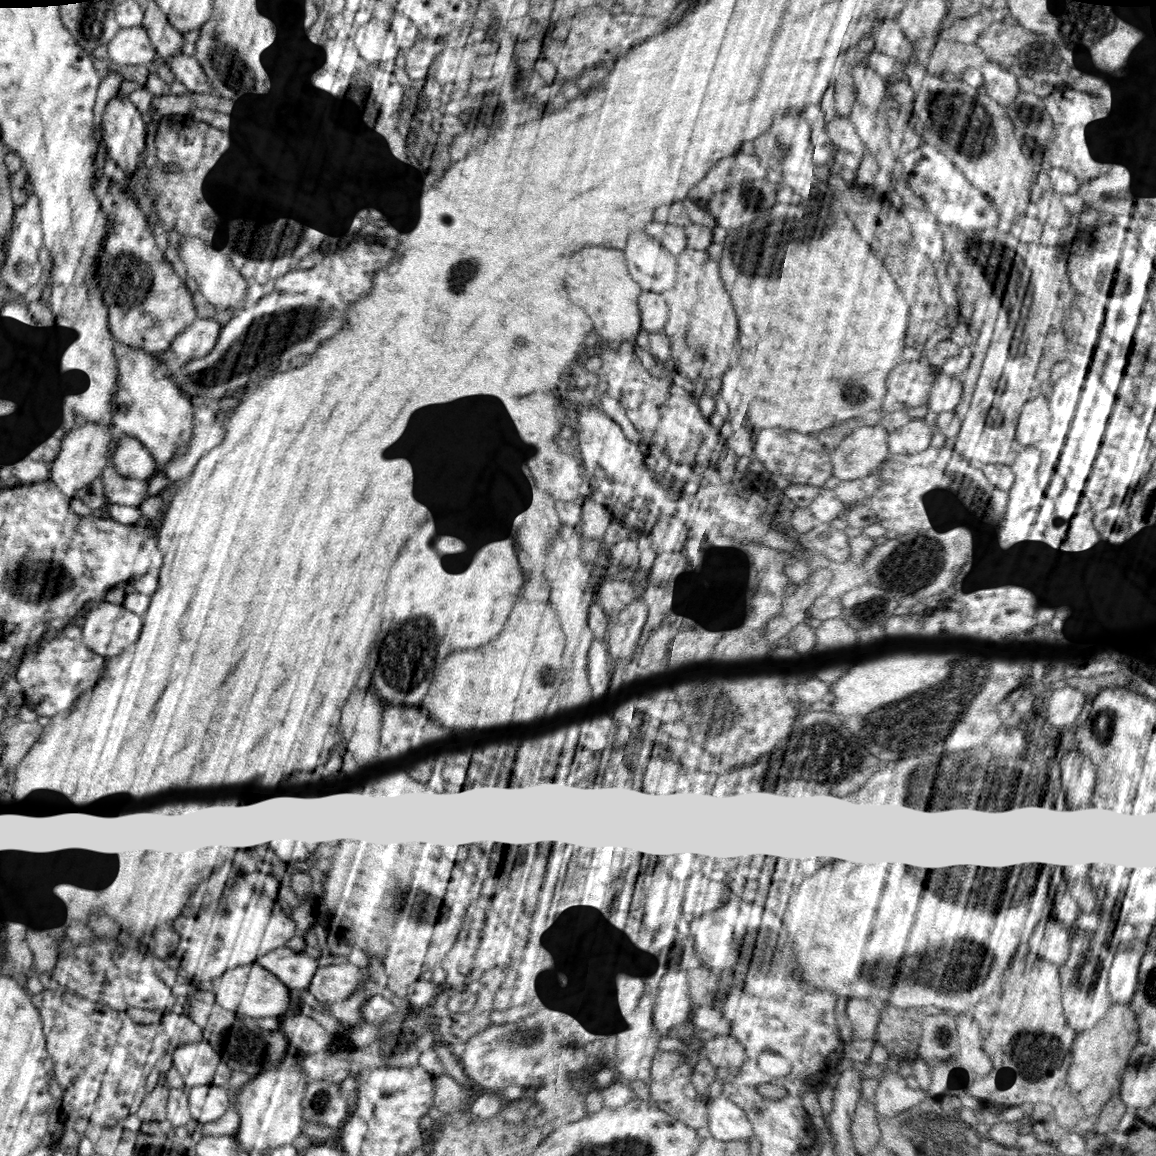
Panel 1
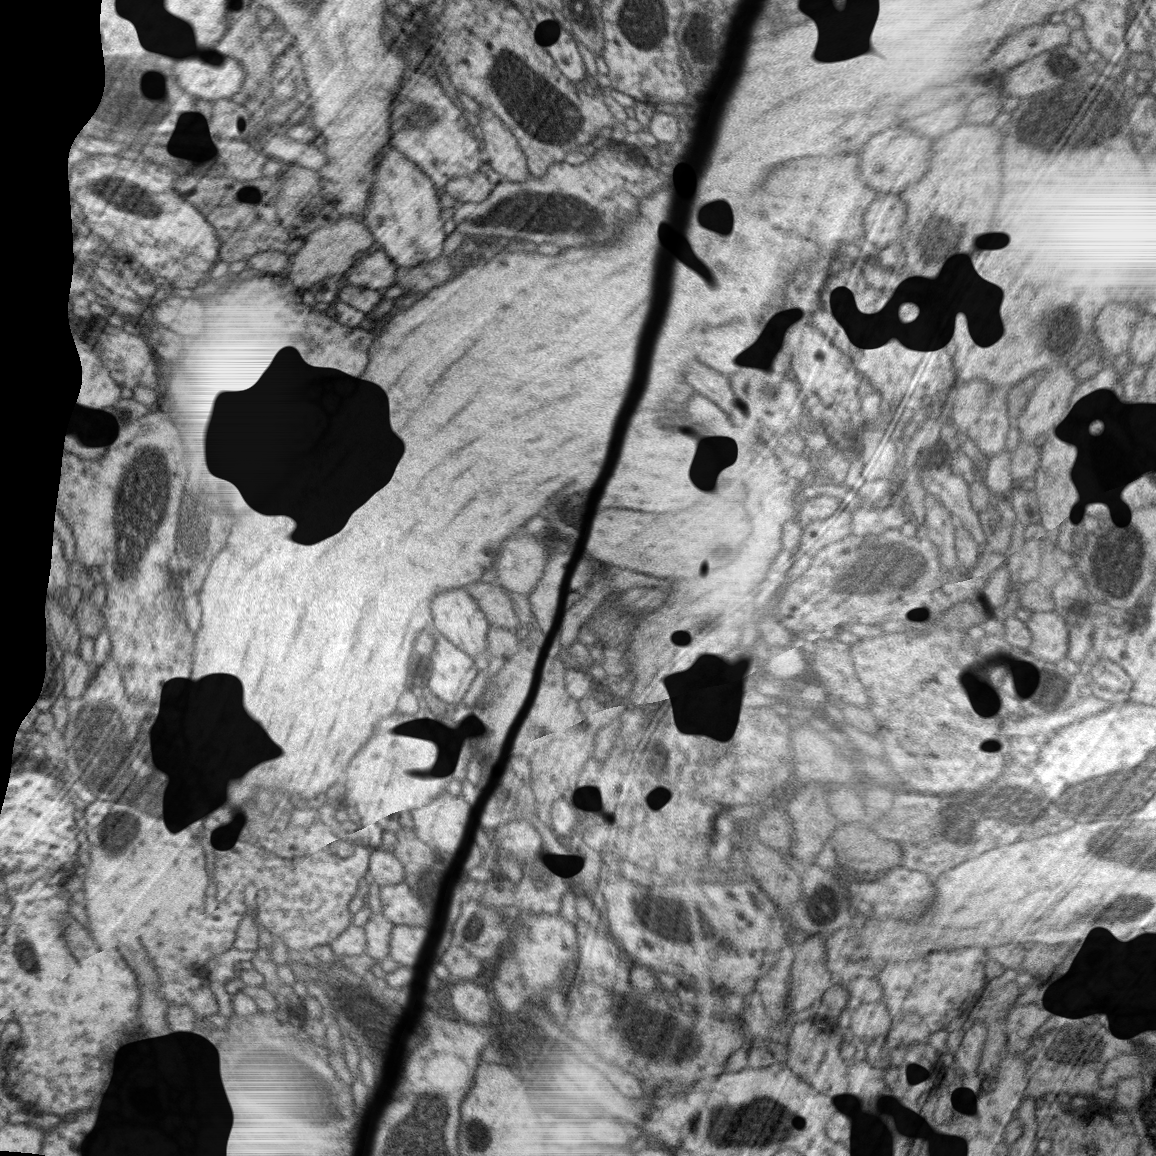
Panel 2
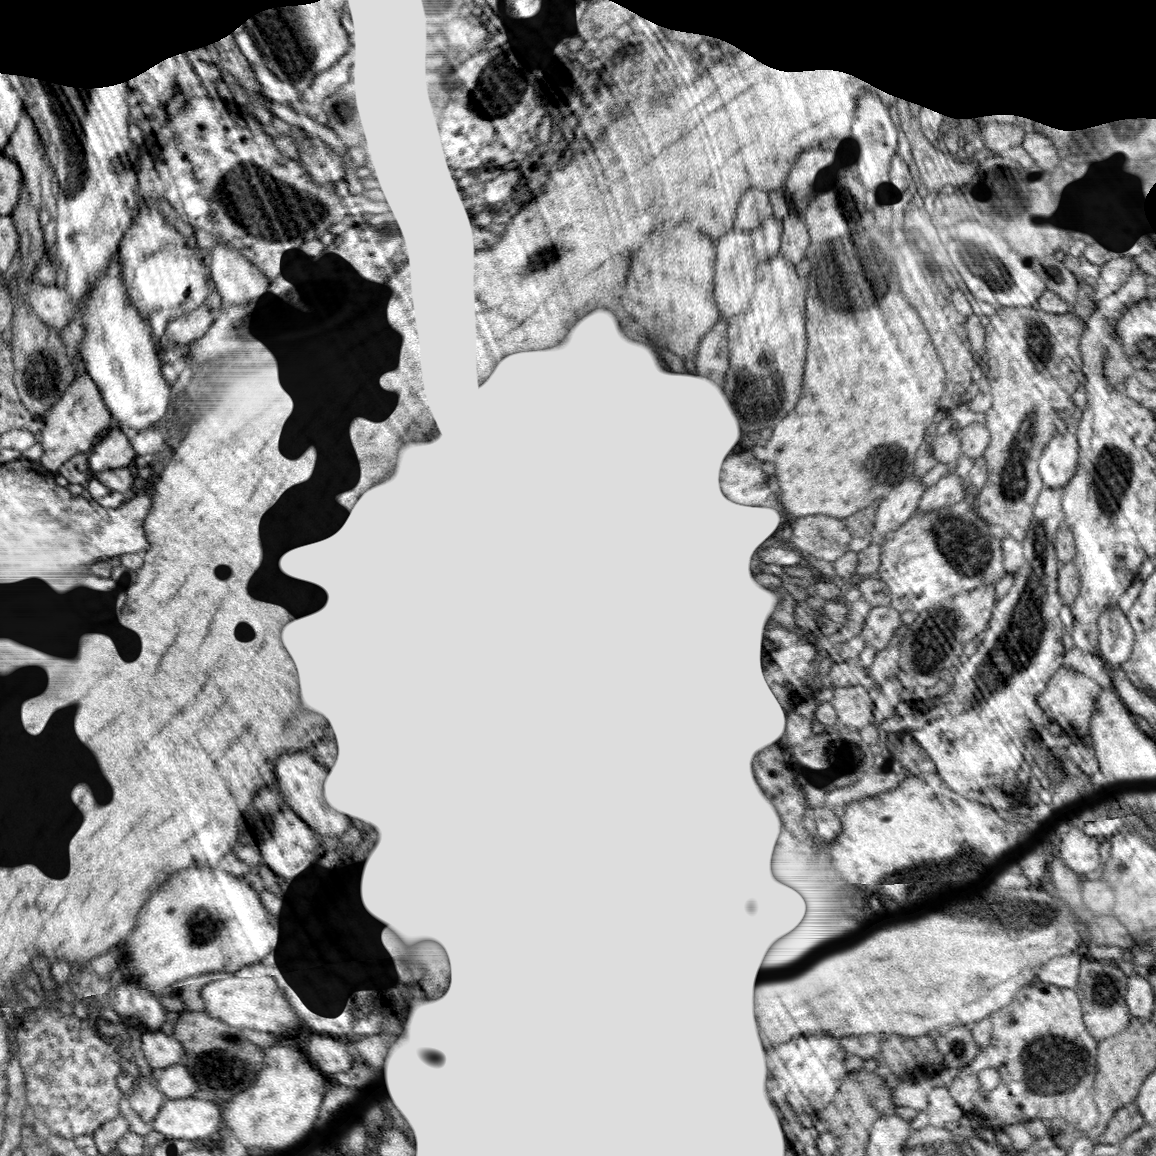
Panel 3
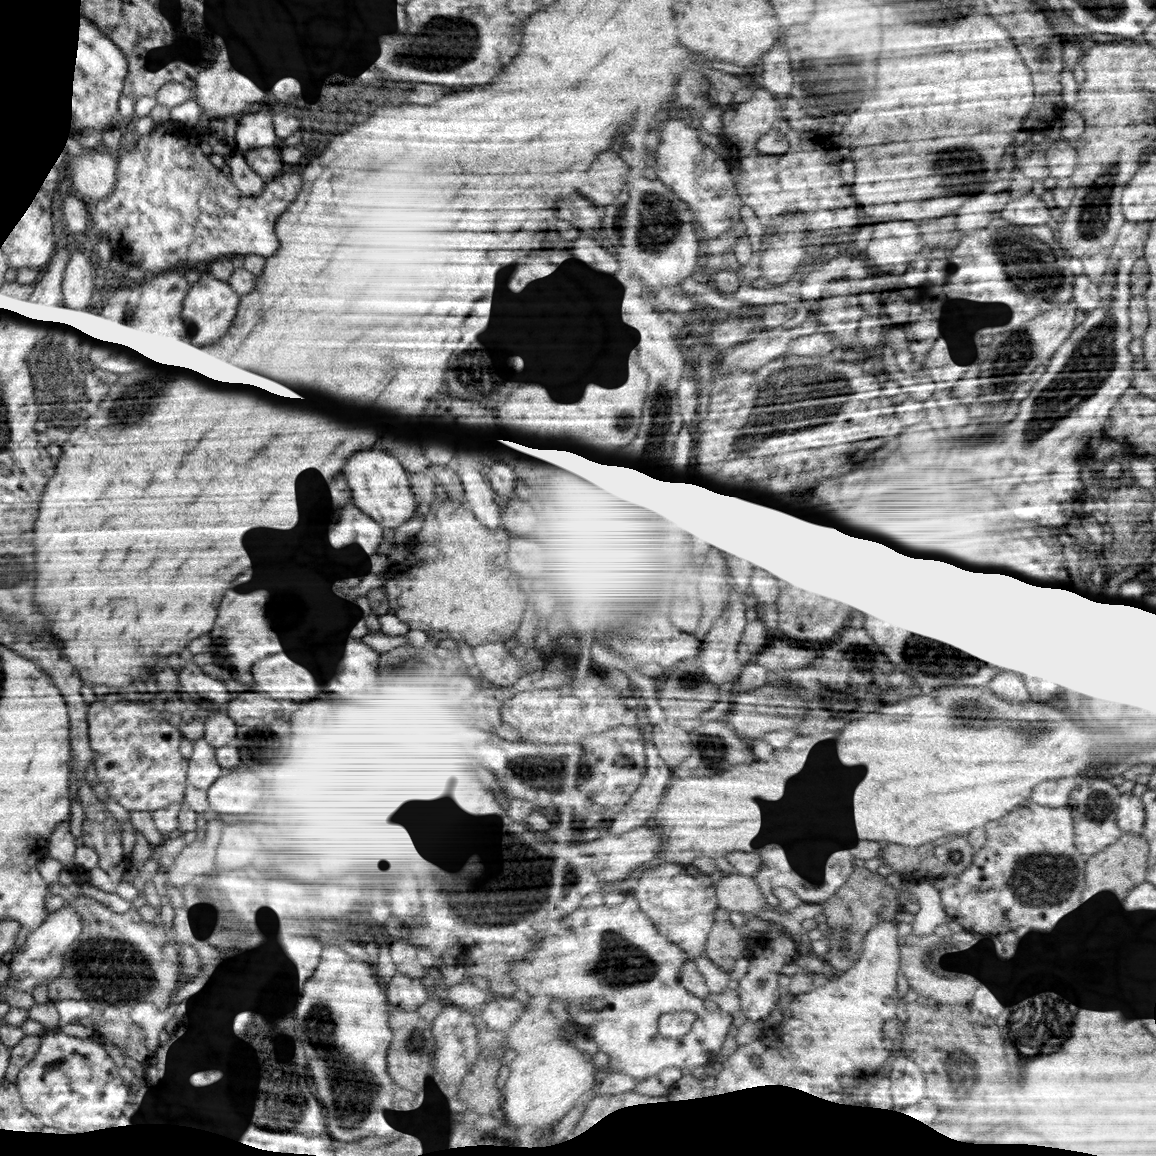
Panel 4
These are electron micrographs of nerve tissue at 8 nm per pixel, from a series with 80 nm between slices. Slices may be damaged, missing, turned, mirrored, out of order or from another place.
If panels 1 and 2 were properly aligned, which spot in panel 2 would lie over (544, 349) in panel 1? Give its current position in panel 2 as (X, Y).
(750, 277)

